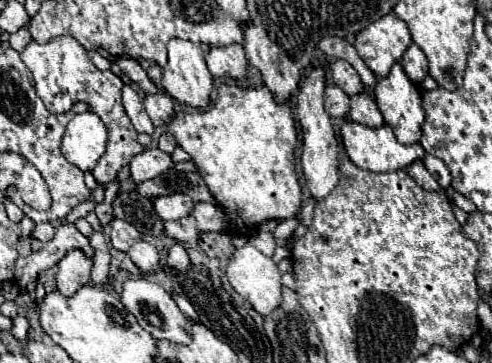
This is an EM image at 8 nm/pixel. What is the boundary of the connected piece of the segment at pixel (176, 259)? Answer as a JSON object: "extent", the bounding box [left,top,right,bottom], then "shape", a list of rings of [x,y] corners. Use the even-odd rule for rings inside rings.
{"extent":[167,243,189,271],"shape":[[[175,243],[171,249],[169,249],[169,255],[167,255],[167,265],[175,267],[177,271],[185,271],[189,267],[189,255],[187,255],[187,249],[183,247],[183,243]]]}

